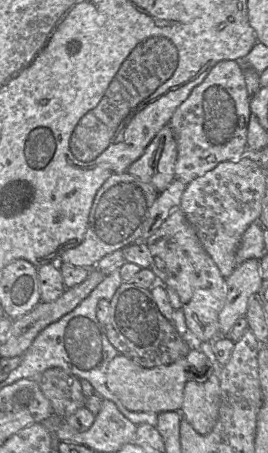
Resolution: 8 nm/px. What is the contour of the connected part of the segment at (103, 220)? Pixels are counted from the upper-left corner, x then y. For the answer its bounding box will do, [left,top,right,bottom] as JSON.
[59,172,158,269]

